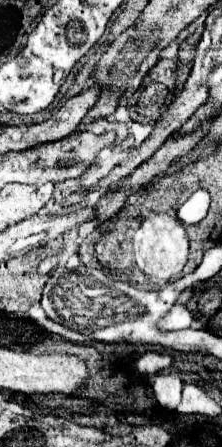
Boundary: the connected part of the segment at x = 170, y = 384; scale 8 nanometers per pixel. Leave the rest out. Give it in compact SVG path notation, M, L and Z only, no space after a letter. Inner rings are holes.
M159 373L153 381L153 393L155 393L159 405L167 411L177 409L177 405L181 401L181 389L183 389L183 381L171 373Z

